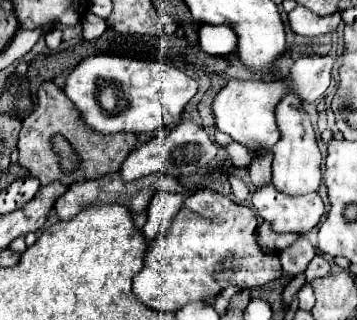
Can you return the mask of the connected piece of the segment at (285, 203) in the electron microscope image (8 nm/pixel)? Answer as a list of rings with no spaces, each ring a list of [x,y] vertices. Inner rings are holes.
[[[266,185],[252,193],[256,213],[272,225],[276,233],[298,233],[304,235],[320,223],[324,215],[324,203],[318,193],[306,197],[282,195],[274,185]]]

